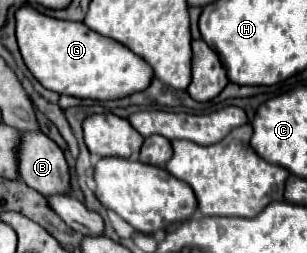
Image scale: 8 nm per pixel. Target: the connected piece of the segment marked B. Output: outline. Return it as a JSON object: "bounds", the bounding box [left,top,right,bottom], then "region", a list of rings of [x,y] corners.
{"bounds":[20,133,70,197],"region":[[[22,133],[20,177],[44,197],[70,193],[70,167],[64,153],[44,133]]]}

